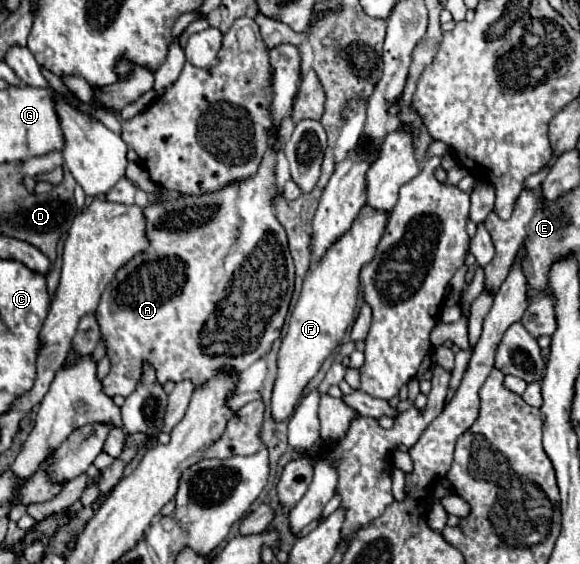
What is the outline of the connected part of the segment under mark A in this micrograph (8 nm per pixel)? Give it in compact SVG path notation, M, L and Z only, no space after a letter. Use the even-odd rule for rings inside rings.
M278 45L278 47L272 47L270 49L270 67L272 67L272 103L270 103L270 117L272 117L272 129L270 129L270 149L266 149L262 161L260 161L260 167L258 167L258 173L254 173L254 177L248 177L246 181L232 181L230 185L224 185L222 189L214 191L214 193L204 193L204 195L180 195L178 199L172 199L172 201L160 201L160 203L152 203L152 205L146 205L144 207L144 217L146 217L146 239L150 241L148 249L134 255L122 269L118 269L118 273L114 275L114 281L110 281L110 285L106 287L106 291L102 293L102 299L100 299L100 305L96 309L96 319L98 319L98 325L100 325L100 333L102 333L102 341L106 345L106 355L110 359L110 373L102 379L102 391L108 395L108 397L114 397L114 395L122 395L122 397L128 397L130 393L134 393L136 385L138 385L138 379L142 377L142 365L144 363L150 363L156 371L156 381L160 385L164 385L166 381L192 381L194 387L200 387L204 385L206 381L210 381L210 377L214 377L218 371L224 371L224 373L240 373L244 371L246 367L250 367L254 361L258 361L260 357L264 357L272 343L280 337L280 329L284 325L284 317L288 313L288 303L292 299L292 291L294 291L294 263L292 263L292 257L290 257L290 251L288 251L288 241L286 241L286 231L284 227L280 225L280 221L276 219L274 215L274 199L280 195L280 189L276 187L276 153L278 153L278 127L282 125L286 113L290 111L292 107L292 99L296 97L296 91L298 91L298 85L300 85L300 53L298 53L298 47L296 45ZM252 233L252 251L240 251L238 249L238 237L250 237Z

